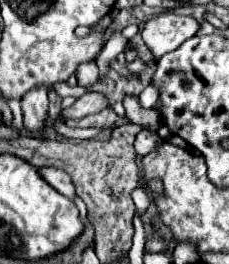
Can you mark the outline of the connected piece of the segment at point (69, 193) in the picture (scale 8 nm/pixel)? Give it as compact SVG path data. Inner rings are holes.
M42 167L42 169L40 169L40 175L42 175L56 191L60 191L62 195L66 195L68 199L74 199L76 189L74 189L72 179L70 179L70 175L68 175L66 171L56 169L56 167Z

